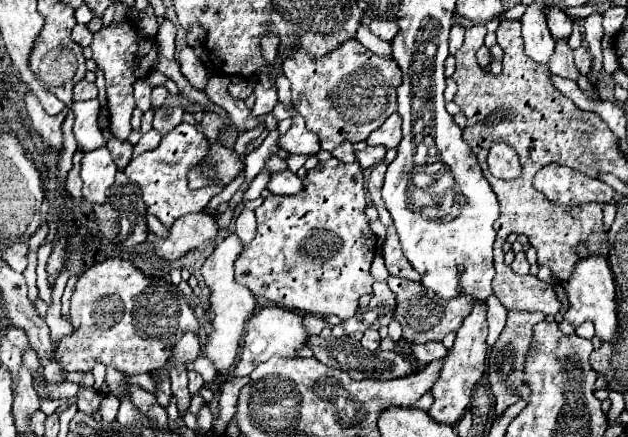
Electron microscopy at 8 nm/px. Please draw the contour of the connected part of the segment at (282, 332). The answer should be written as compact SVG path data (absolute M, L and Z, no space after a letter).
M277 305L271 307L263 307L261 311L257 311L249 323L247 323L247 335L245 335L245 343L243 343L243 351L241 351L241 359L233 371L235 377L245 377L249 375L259 363L271 359L273 355L277 357L295 357L295 351L301 349L307 341L307 333L301 325L301 315L289 309L281 309Z

